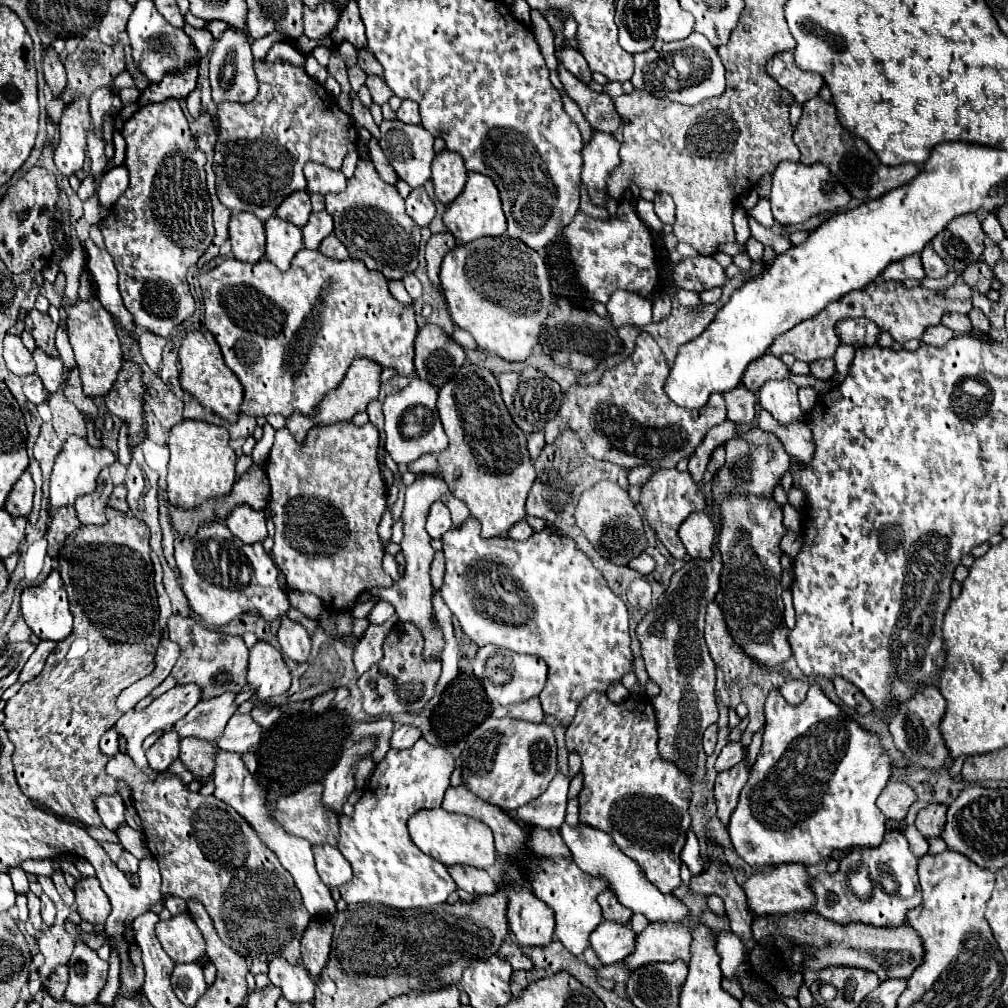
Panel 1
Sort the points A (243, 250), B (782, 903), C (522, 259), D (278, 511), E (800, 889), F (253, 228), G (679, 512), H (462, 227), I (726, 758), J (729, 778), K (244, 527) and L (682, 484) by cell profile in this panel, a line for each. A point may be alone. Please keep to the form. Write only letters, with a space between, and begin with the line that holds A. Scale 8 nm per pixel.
A F
B E
C
D
G L
H
I
J
K

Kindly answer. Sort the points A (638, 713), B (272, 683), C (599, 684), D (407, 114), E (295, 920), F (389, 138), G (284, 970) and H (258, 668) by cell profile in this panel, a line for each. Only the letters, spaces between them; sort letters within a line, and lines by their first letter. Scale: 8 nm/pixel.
A
B H
C
D
E
F
G

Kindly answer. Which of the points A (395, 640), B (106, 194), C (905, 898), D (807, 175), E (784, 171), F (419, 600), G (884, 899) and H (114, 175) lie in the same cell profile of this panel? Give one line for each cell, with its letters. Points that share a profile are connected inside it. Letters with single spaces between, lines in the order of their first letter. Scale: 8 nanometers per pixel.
A
B H
C G
D E
F

